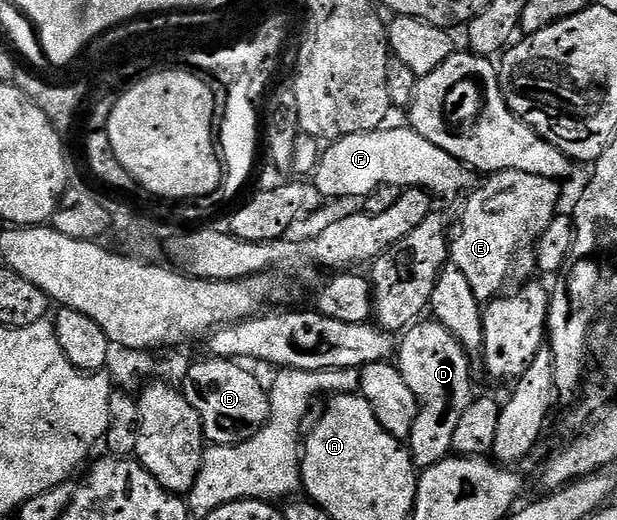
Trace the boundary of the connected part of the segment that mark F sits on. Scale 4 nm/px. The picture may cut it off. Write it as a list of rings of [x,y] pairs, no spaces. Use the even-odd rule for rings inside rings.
[[[385,125],[374,131],[354,133],[329,142],[325,146],[328,148],[325,149],[320,164],[316,167],[317,193],[325,195],[328,199],[344,199],[347,195],[363,197],[369,195],[381,183],[394,185],[401,189],[421,189],[436,197],[439,197],[439,195],[452,195],[455,191],[460,190],[463,192],[469,186],[469,168],[448,153],[446,149],[434,145],[434,141],[427,139],[419,130],[416,131],[416,129],[408,125],[403,126],[391,127],[391,125]]]

